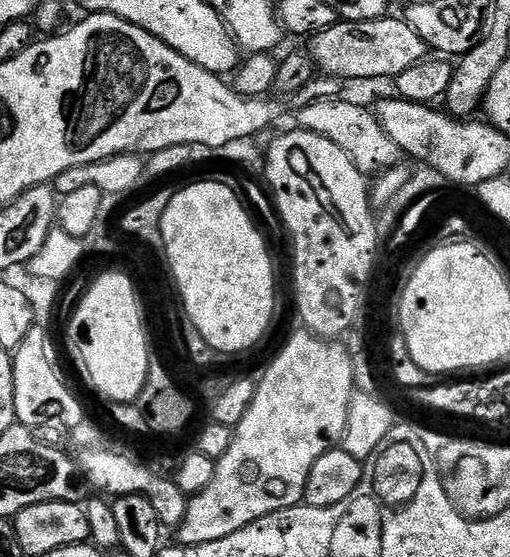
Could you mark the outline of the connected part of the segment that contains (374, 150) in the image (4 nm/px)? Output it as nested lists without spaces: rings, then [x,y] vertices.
[[[345,97],[329,98],[323,102],[313,102],[311,106],[303,106],[297,111],[297,129],[316,132],[316,136],[324,136],[336,144],[360,168],[365,176],[377,176],[383,170],[390,170],[399,165],[403,157],[401,148],[392,141],[392,136],[380,128],[378,119],[371,109],[357,106],[354,102],[345,102]]]

